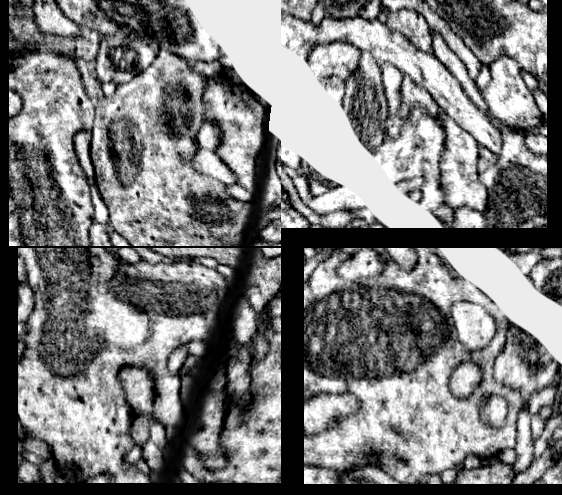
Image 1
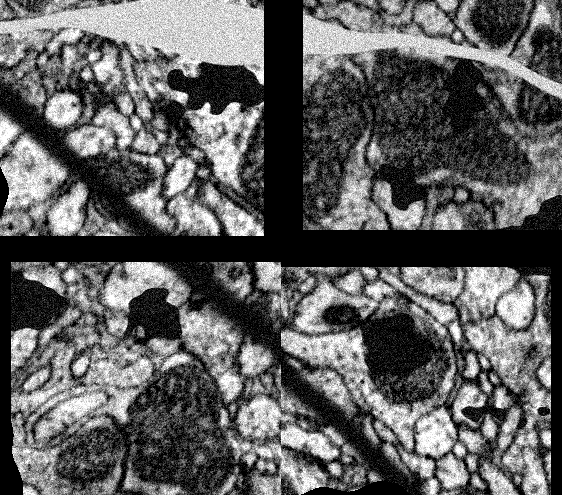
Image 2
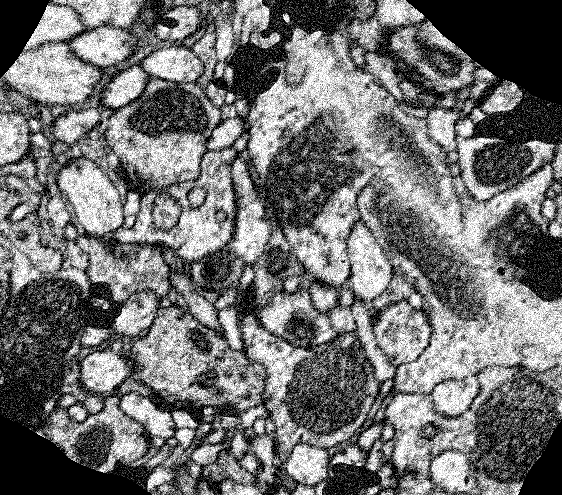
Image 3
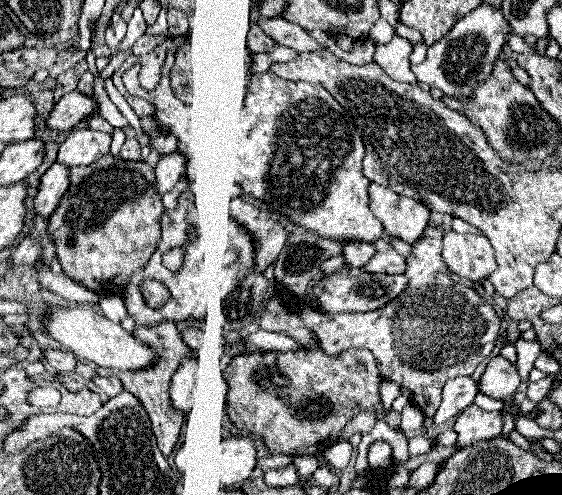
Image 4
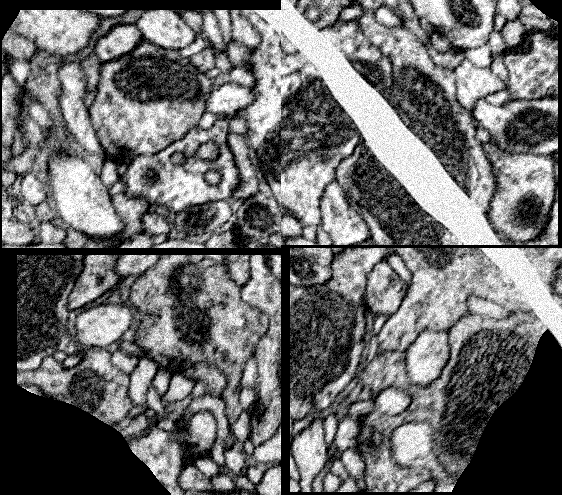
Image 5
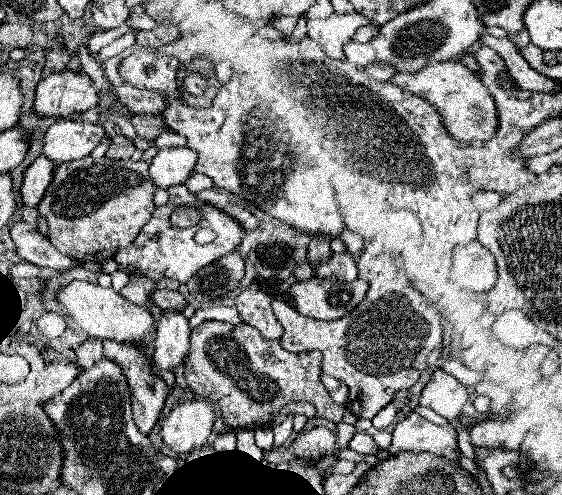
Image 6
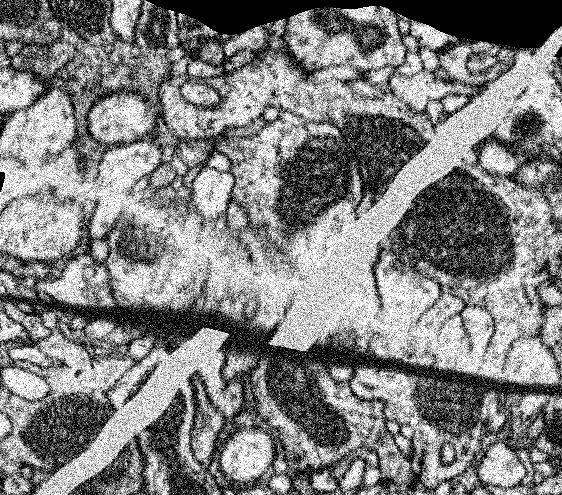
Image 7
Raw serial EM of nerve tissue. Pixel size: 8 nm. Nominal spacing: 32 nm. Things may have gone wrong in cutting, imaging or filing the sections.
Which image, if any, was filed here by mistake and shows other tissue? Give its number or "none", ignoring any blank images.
1

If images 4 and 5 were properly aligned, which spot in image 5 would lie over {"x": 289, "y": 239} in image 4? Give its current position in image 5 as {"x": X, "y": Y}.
{"x": 256, "y": 195}

